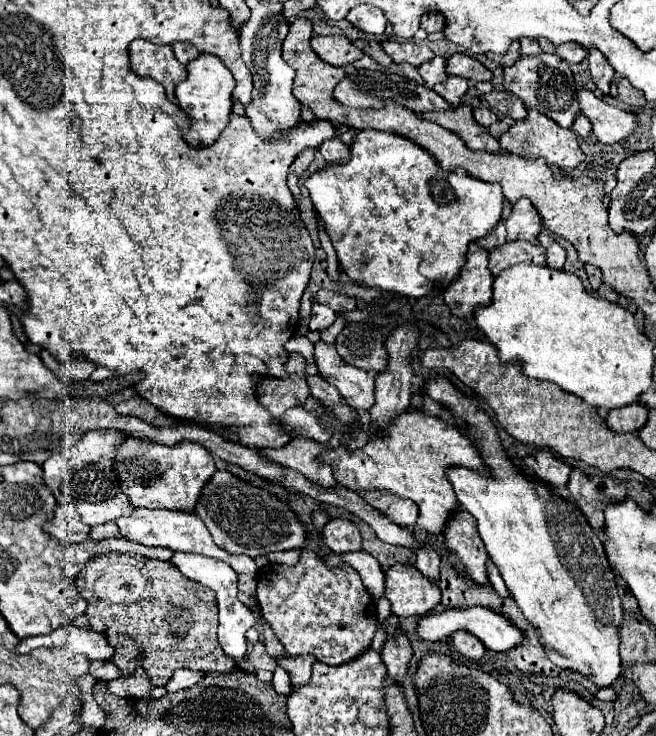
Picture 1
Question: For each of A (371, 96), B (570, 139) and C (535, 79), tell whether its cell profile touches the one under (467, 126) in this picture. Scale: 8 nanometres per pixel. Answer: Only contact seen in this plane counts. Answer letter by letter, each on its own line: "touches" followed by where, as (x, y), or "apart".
A: touches (435, 110)
B: touches (502, 146)
C: apart

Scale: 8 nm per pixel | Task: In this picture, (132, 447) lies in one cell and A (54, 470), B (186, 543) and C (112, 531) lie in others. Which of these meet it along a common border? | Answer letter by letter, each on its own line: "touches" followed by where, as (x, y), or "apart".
A: touches (118, 477)
B: touches (166, 508)
C: apart

